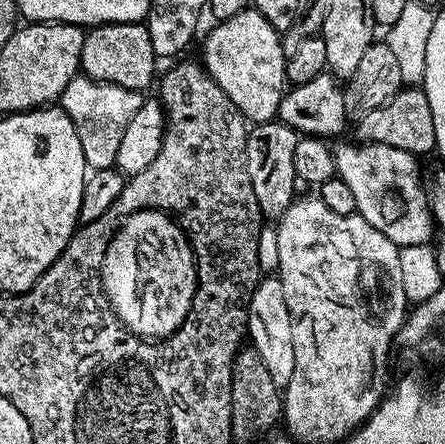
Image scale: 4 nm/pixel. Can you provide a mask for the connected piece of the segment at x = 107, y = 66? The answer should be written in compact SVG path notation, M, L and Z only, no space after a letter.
M145 22L101 23L86 31L80 71L90 79L145 92L146 86L154 79L154 63L156 56L152 49L152 37Z

